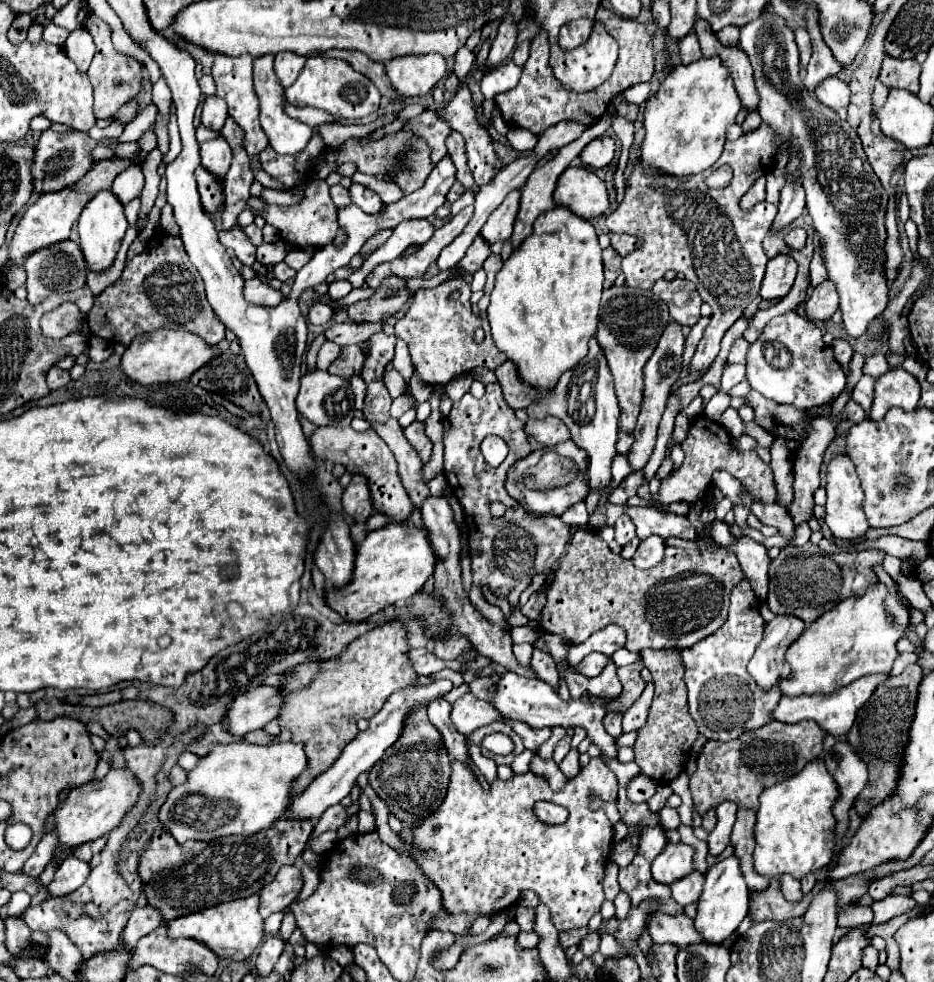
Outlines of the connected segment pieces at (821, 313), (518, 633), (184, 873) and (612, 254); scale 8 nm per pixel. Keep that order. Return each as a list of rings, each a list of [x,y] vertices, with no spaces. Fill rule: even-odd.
[[[826,280],[820,286],[816,286],[816,290],[804,306],[810,320],[830,320],[830,316],[838,310],[838,290],[834,282]]]
[[[512,628],[512,640],[514,642],[530,642],[534,644],[536,640],[540,640],[540,636],[546,634],[544,628],[538,628],[538,630],[532,630],[532,628]]]
[[[280,818],[274,822],[274,826],[260,830],[254,836],[222,836],[210,842],[186,842],[178,844],[170,834],[162,828],[156,828],[150,844],[146,850],[142,850],[142,890],[146,894],[146,900],[150,906],[160,910],[164,920],[178,918],[182,914],[190,914],[194,910],[202,910],[208,906],[216,906],[222,902],[238,900],[238,898],[248,898],[250,894],[258,894],[262,886],[266,886],[270,880],[274,880],[274,874],[286,864],[294,864],[296,858],[304,852],[308,838],[310,838],[312,822],[310,820],[288,820]]]
[[[608,246],[608,248],[602,250],[602,258],[604,258],[604,276],[606,276],[604,288],[610,288],[616,282],[616,278],[620,276],[620,260],[622,260],[622,256],[612,246]]]

